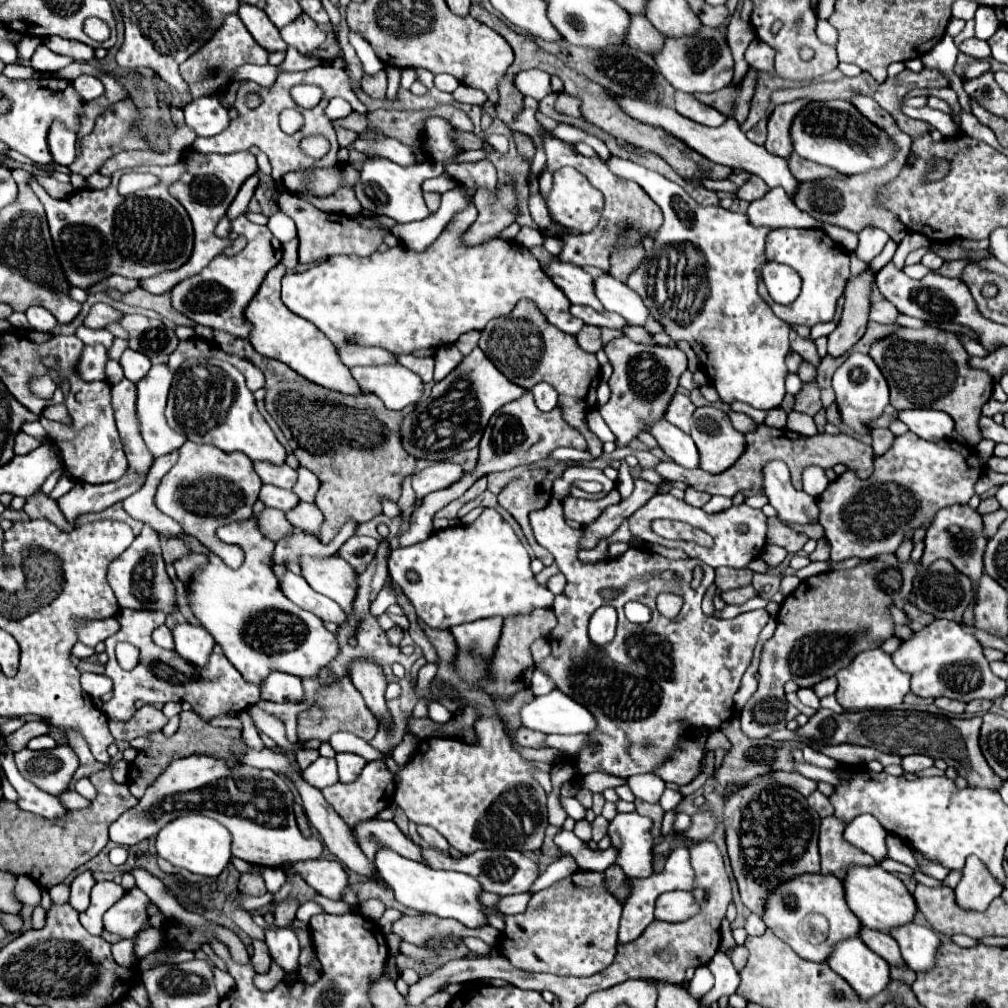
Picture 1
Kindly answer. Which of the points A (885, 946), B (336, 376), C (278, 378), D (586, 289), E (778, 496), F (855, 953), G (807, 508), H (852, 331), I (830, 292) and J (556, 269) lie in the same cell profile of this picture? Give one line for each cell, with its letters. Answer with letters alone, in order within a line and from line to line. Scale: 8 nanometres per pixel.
A
B
C
D J
E G
F
H
I

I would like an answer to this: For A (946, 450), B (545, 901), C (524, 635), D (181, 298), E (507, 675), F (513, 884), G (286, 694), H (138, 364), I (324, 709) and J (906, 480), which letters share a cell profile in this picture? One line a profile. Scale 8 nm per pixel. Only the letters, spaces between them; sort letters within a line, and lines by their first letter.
A J
B
C E
D
F
G
H
I

